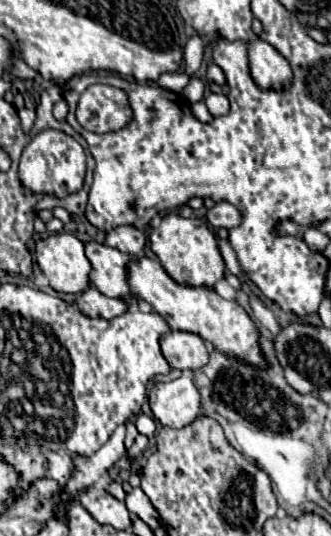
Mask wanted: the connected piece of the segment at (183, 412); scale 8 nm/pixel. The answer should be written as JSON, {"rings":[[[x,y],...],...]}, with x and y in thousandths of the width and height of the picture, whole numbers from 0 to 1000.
{"rings":[[[571,703],[468,715],[450,729],[462,778],[498,797],[559,797],[607,771],[607,741]]]}

